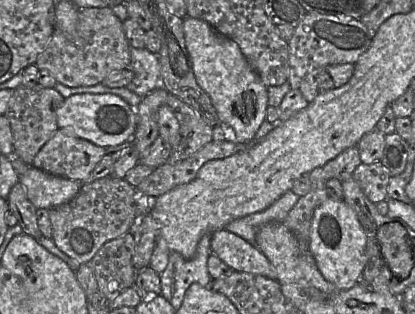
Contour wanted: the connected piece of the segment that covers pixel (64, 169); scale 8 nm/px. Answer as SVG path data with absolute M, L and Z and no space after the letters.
M58 129L33 160L33 167L58 177L83 181L101 161L105 148Z

